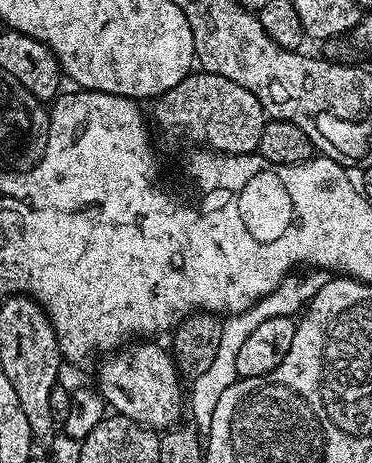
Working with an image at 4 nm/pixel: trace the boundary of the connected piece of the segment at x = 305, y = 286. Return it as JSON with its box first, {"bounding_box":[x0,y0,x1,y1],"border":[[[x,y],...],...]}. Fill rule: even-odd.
{"bounding_box":[191,269,330,434],"border":[[[311,269],[307,271],[306,277],[301,273],[291,273],[287,275],[276,289],[256,303],[248,310],[241,312],[238,315],[228,316],[221,325],[221,333],[219,339],[218,352],[215,353],[214,363],[210,364],[210,368],[192,380],[191,386],[191,413],[195,421],[196,427],[201,431],[201,434],[208,434],[211,425],[212,414],[215,411],[216,402],[220,397],[223,397],[224,390],[228,389],[231,384],[238,379],[237,361],[238,350],[243,347],[243,343],[263,323],[275,316],[291,317],[298,314],[303,308],[308,306],[308,303],[313,300],[323,286],[329,283],[330,272],[324,269]]]}

